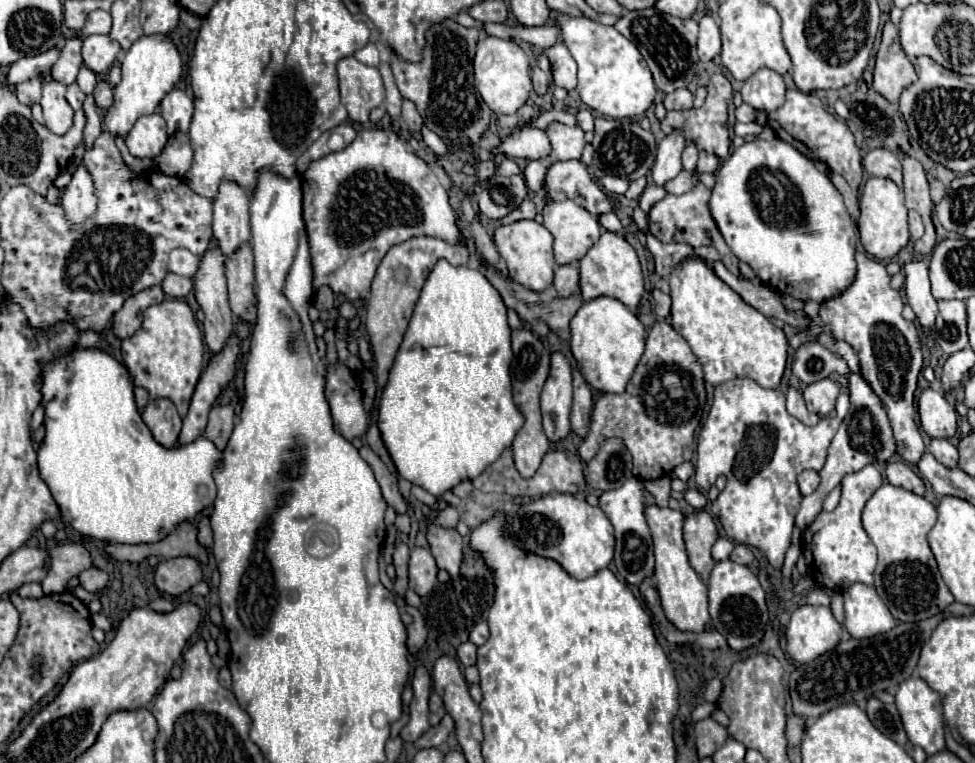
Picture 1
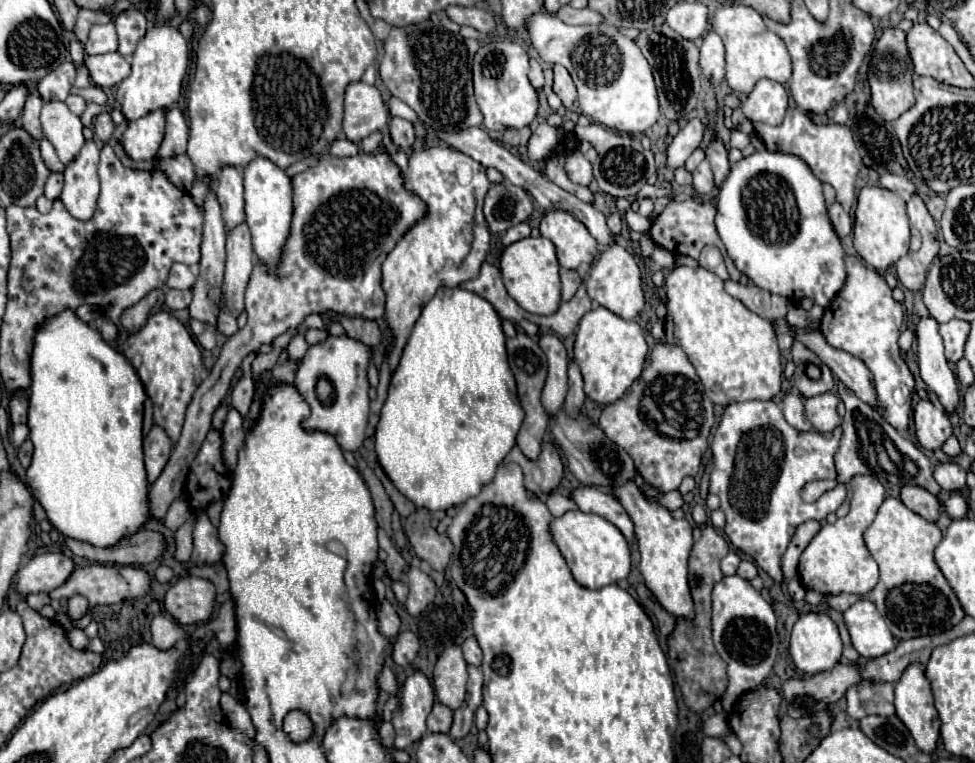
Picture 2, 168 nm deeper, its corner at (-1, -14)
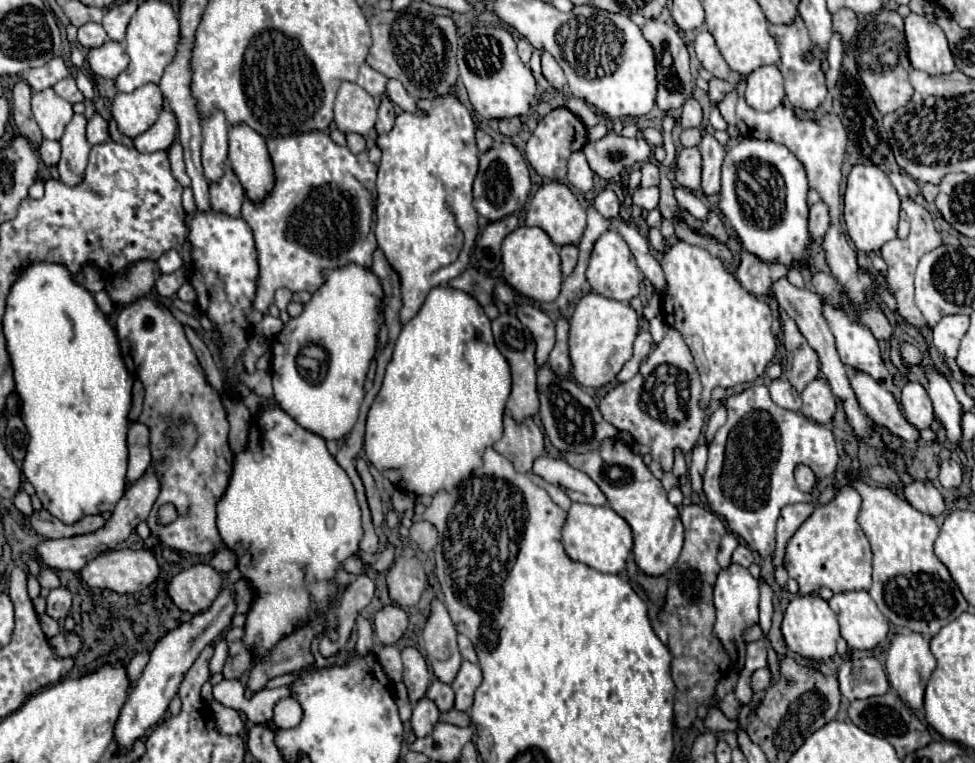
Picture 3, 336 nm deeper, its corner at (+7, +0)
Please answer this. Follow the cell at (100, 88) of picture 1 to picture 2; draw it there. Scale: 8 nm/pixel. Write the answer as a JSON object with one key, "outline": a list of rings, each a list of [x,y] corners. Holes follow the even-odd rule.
{"outline":[[[103,110],[103,112],[95,118],[95,126],[93,126],[95,136],[97,136],[99,140],[103,140],[103,142],[109,142],[111,134],[113,134],[113,128],[115,128],[115,124],[113,124],[113,120],[111,120],[111,114],[109,114],[107,110]]]}

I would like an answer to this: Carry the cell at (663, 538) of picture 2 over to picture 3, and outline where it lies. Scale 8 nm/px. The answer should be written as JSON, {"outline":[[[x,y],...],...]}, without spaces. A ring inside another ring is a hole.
{"outline":[[[617,438],[603,440],[603,448],[599,448],[599,452],[561,452],[561,458],[573,468],[585,472],[601,488],[607,504],[627,520],[635,538],[633,554],[637,566],[651,576],[665,574],[679,558],[679,552],[683,548],[683,524],[677,508],[667,500],[667,490],[649,472],[643,458]]]}

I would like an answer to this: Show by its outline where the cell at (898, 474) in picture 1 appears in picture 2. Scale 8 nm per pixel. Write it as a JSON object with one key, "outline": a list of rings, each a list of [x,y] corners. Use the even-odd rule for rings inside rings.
{"outline":[[[903,486],[901,488],[901,502],[913,510],[915,514],[919,514],[921,518],[929,520],[929,522],[935,522],[939,518],[939,510],[941,510],[941,504],[939,500],[929,494],[925,488],[919,488],[919,486]]]}

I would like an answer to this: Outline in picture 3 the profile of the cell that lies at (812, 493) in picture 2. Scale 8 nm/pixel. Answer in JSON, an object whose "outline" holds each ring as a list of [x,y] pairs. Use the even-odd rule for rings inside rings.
{"outline":[[[803,464],[795,468],[795,482],[797,482],[799,490],[803,490],[803,492],[811,492],[817,486],[817,478],[815,478],[813,470]]]}

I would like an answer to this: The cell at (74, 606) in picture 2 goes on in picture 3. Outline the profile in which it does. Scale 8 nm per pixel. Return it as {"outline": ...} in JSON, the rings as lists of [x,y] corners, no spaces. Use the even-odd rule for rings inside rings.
{"outline":[[[57,588],[57,590],[51,590],[49,596],[47,596],[47,614],[53,618],[53,620],[61,620],[69,614],[69,608],[71,608],[71,592],[67,588]]]}

